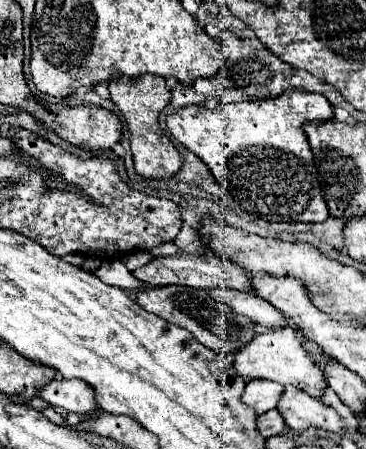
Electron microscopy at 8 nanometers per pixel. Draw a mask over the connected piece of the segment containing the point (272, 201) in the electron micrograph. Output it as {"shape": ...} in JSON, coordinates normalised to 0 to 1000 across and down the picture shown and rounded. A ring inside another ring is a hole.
{"shape":[[[792,203],[770,207],[738,229],[601,229],[590,243],[514,234],[486,243],[454,265],[464,301],[546,350],[596,408],[639,439],[650,461],[721,492],[820,492],[820,497],[880,497],[896,488],[896,465],[874,425],[869,381],[852,354],[847,318],[831,296],[831,274],[858,265],[907,265],[913,247],[885,212]]]}

